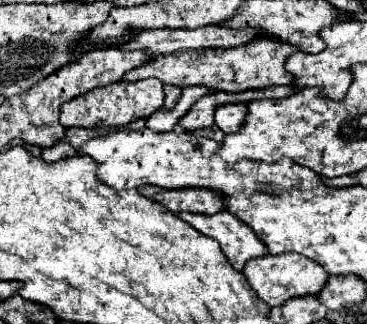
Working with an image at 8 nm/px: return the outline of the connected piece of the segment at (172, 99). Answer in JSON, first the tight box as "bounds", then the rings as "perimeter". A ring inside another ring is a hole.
{"bounds":[163,86,181,110],"perimeter":[[[165,86],[165,104],[163,104],[163,108],[171,110],[177,104],[179,96],[181,96],[181,90],[177,86]]]}

